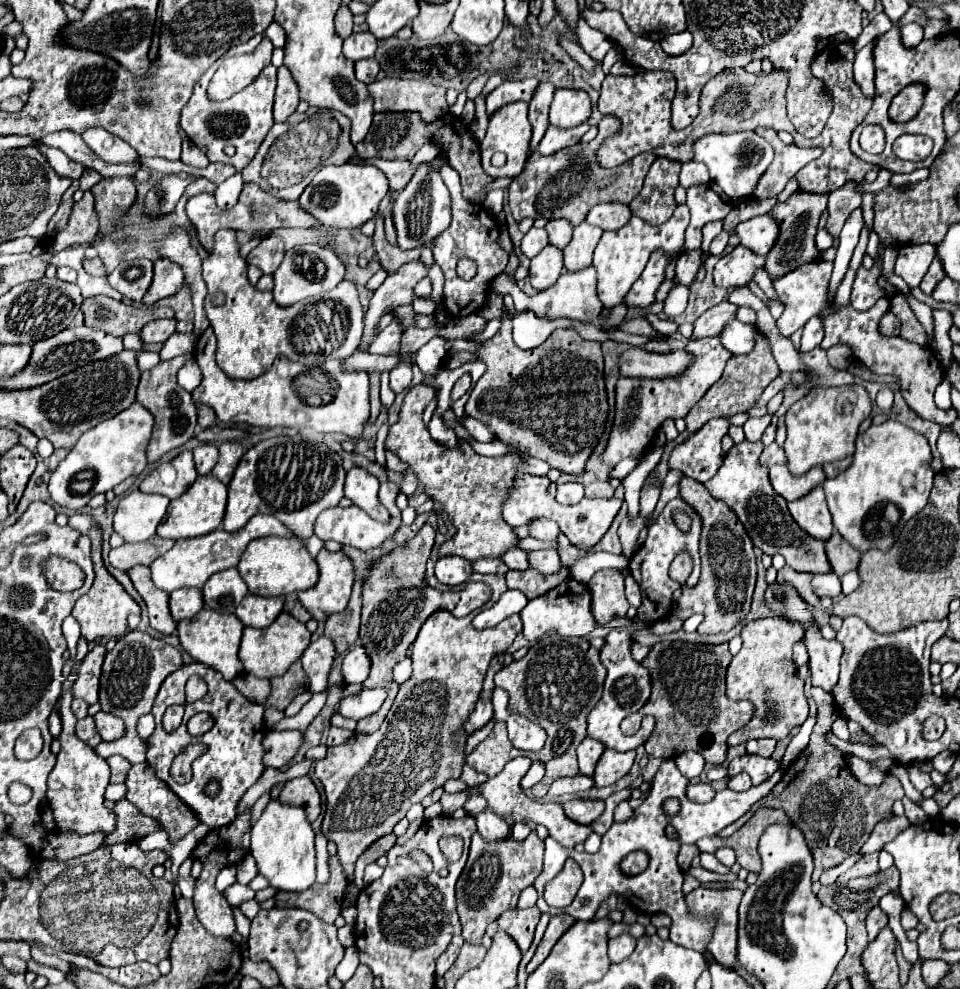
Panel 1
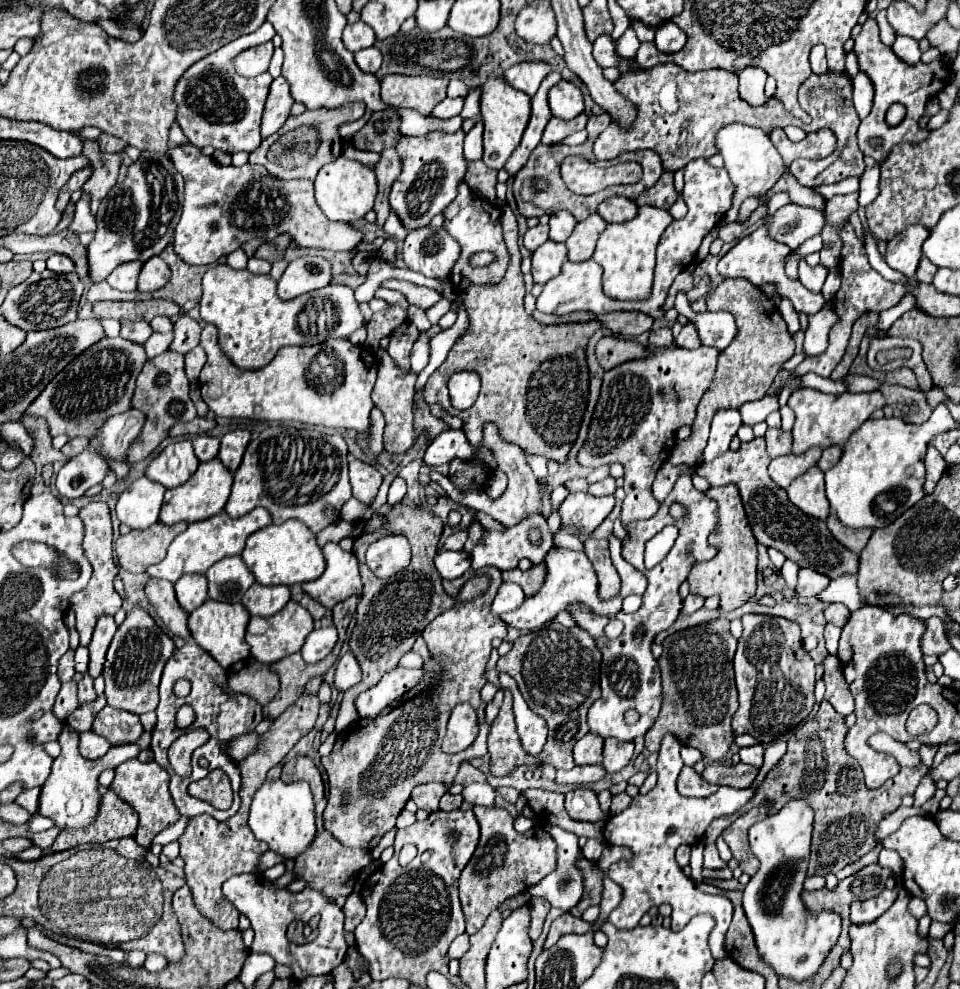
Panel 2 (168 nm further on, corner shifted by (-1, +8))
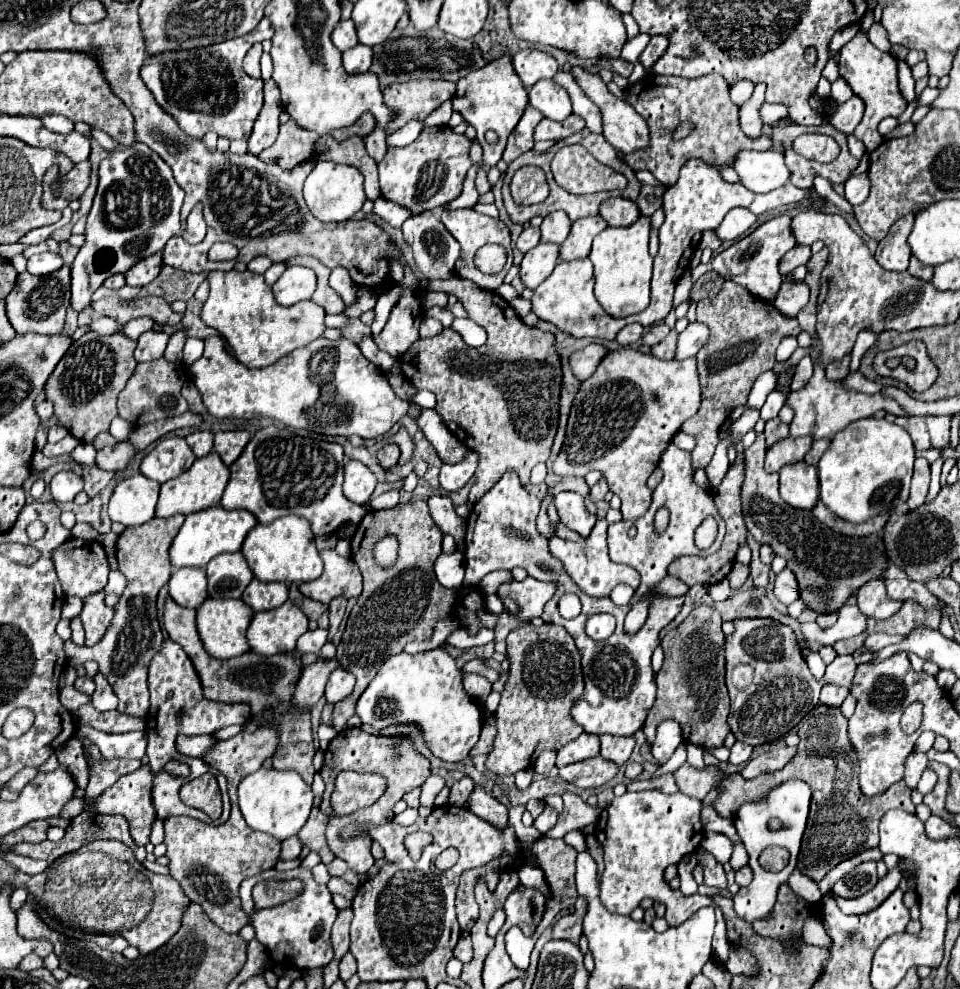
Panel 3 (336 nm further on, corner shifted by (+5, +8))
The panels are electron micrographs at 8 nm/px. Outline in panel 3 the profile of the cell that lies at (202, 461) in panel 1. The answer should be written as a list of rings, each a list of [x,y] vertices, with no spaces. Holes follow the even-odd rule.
[[[196,430],[196,432],[190,432],[188,436],[186,436],[186,442],[190,444],[190,448],[192,448],[192,452],[200,458],[200,456],[204,456],[204,454],[208,454],[208,452],[212,452],[212,448],[214,448],[214,444],[212,444],[212,432],[206,432],[206,430]]]

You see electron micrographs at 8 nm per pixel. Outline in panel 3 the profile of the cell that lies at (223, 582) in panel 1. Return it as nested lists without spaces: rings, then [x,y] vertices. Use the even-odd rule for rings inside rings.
[[[228,552],[216,556],[206,568],[208,574],[208,594],[212,598],[240,598],[244,588],[254,578],[242,552]]]

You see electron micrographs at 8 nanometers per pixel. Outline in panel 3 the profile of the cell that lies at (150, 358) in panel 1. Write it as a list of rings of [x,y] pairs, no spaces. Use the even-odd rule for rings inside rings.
[[[144,332],[140,338],[138,338],[138,346],[136,346],[136,360],[138,362],[152,362],[152,360],[158,360],[162,358],[164,354],[164,348],[168,344],[170,336],[166,332]]]

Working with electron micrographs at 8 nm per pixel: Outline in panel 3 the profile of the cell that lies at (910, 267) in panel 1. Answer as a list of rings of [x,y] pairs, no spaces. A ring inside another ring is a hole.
[[[908,214],[904,218],[900,218],[898,222],[892,224],[890,232],[886,234],[884,240],[878,242],[876,248],[876,262],[886,268],[886,270],[896,270],[896,272],[904,272],[908,268],[908,260],[910,260],[910,248],[908,248],[908,232],[912,230],[914,224],[914,216]]]

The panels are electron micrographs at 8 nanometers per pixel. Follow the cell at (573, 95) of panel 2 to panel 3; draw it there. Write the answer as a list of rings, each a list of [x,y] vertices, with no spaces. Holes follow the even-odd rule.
[[[552,80],[536,82],[530,92],[530,106],[540,110],[550,120],[566,120],[572,114],[568,92]]]

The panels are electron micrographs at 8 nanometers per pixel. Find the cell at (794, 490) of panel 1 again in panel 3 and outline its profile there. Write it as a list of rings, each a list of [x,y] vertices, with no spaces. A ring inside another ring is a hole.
[[[802,436],[802,438],[784,438],[780,444],[774,444],[766,452],[766,470],[768,472],[778,472],[784,464],[800,462],[804,460],[804,454],[812,446],[812,436]]]

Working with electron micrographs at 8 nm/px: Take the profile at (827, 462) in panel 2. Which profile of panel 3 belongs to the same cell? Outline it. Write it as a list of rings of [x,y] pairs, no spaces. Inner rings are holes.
[[[814,440],[814,444],[812,444],[812,448],[808,450],[808,456],[804,456],[804,462],[808,462],[808,464],[818,464],[818,460],[820,460],[820,456],[824,454],[824,450],[830,446],[830,440]]]

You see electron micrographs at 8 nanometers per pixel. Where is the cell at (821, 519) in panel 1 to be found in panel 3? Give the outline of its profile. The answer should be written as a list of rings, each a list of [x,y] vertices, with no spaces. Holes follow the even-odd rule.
[[[806,462],[780,468],[780,496],[792,508],[812,510],[818,502],[818,468]]]

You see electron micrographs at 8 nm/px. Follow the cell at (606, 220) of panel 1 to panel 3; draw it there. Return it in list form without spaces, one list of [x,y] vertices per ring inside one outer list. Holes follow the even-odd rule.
[[[608,198],[600,206],[600,216],[608,226],[630,226],[640,218],[640,208],[626,198]]]

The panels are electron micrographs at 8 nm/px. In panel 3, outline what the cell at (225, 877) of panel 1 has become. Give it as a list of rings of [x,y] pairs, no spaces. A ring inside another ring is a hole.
[[[296,868],[290,872],[278,872],[278,870],[266,870],[260,872],[252,878],[246,878],[240,884],[240,898],[242,898],[242,908],[244,912],[250,916],[252,926],[256,930],[256,940],[260,944],[264,944],[268,948],[268,954],[274,962],[288,966],[288,968],[298,968],[298,970],[310,970],[310,968],[320,968],[326,966],[334,952],[332,952],[332,942],[330,942],[330,930],[332,924],[338,916],[338,908],[332,904],[332,894],[326,888],[326,884],[318,884],[312,878],[312,870],[306,868]],[[290,878],[298,878],[306,884],[304,894],[300,894],[298,898],[274,906],[274,908],[266,908],[266,910],[256,910],[254,902],[252,902],[252,886],[260,880],[290,880]]]

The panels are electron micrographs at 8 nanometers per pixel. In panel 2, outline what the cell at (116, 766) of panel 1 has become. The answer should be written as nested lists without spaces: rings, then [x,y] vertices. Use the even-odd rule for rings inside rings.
[[[104,706],[96,714],[92,730],[104,736],[110,742],[110,746],[128,744],[128,742],[134,744],[142,734],[142,724],[140,724],[140,718],[132,712]]]

